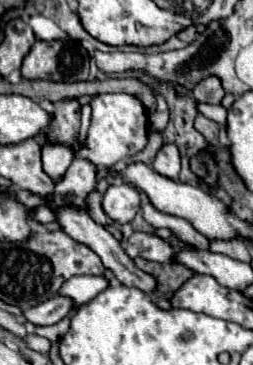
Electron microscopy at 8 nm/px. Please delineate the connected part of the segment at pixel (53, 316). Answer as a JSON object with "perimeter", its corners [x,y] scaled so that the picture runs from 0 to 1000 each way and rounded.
{"perimeter":[[[213,811],[134,844],[95,849],[95,871],[134,893],[182,893],[221,888],[245,871],[261,871],[292,844],[292,822],[269,811]]]}

